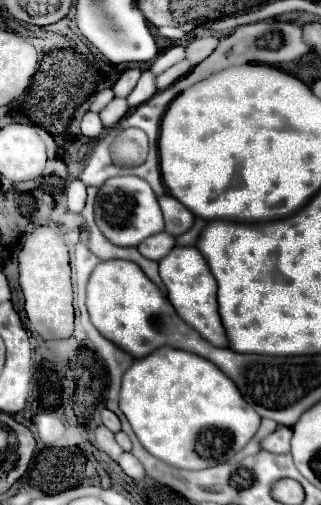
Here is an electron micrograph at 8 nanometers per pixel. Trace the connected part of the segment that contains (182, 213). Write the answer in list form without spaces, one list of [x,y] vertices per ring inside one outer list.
[[[172,195],[158,197],[158,203],[160,203],[160,209],[164,213],[164,225],[166,225],[164,231],[166,233],[178,237],[192,227],[194,215],[184,205],[180,205],[180,201],[176,201]]]

